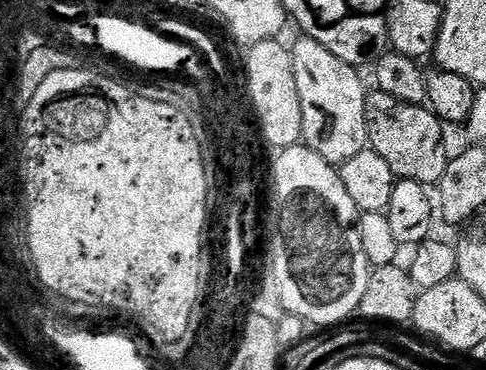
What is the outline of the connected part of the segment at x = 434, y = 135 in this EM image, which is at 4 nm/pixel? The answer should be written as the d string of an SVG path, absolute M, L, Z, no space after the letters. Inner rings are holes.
M375 89L367 96L365 121L370 150L376 151L389 164L396 180L408 179L424 185L438 185L441 177L445 177L449 162L447 147L443 144L445 124L426 106L397 101L397 97L389 97L389 93Z

